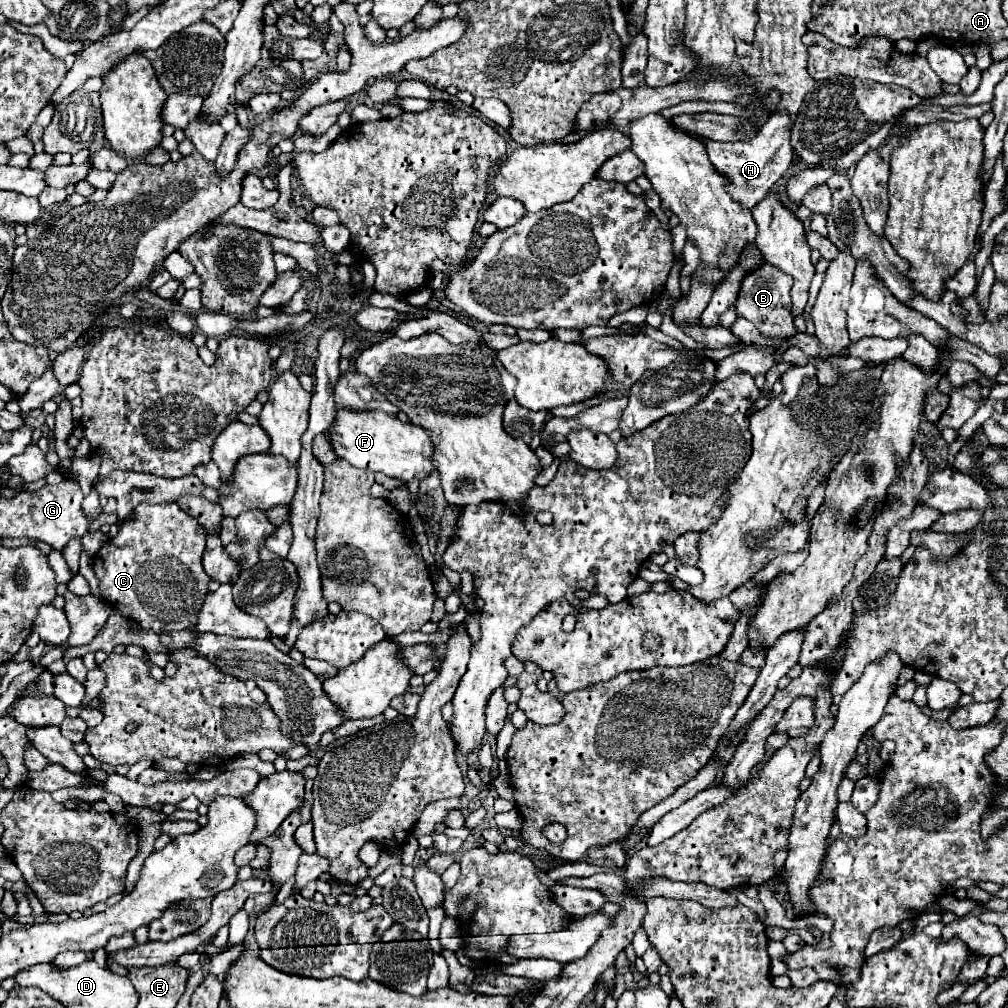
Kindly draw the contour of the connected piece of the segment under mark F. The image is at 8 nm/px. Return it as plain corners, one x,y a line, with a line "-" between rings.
337,408
335,424
331,430
331,444
337,456
347,460
351,466
371,472
383,472
403,482
423,480
435,470
435,444
431,436
423,428
415,424
403,424
401,420
387,416
385,412
353,412

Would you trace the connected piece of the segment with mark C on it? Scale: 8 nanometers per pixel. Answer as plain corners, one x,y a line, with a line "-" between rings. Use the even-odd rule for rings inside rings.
175,502
135,508
135,518
121,524
115,538
109,538
93,558
93,570
101,580
103,598
125,618
155,634
191,630
207,596
209,576
203,570
201,554
207,534
197,520
191,520

